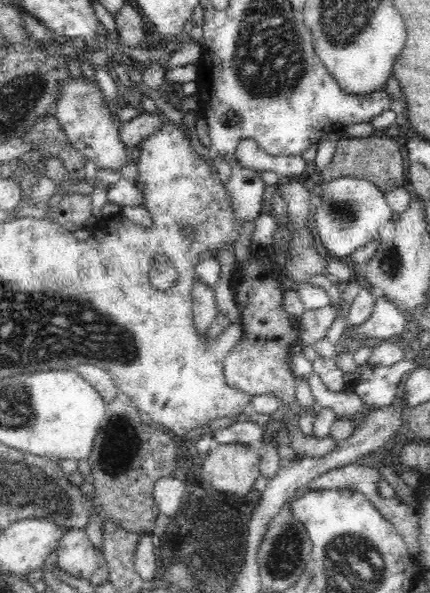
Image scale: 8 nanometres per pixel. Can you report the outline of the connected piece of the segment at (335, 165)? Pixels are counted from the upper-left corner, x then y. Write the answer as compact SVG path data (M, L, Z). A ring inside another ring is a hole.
M341 134L333 159L329 164L326 164L319 175L327 181L331 181L335 177L363 178L363 180L374 182L379 186L379 190L386 194L395 188L407 186L403 154L401 154L399 147L393 138L377 138L373 134L367 138L348 138Z

